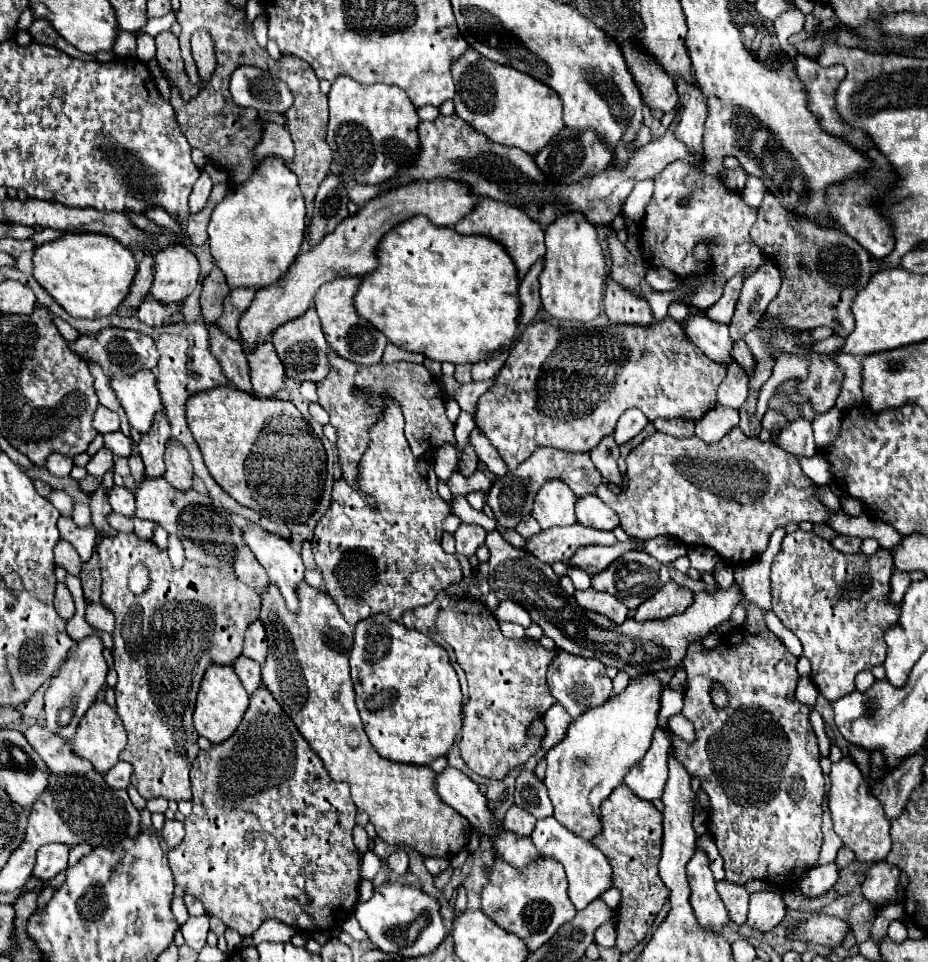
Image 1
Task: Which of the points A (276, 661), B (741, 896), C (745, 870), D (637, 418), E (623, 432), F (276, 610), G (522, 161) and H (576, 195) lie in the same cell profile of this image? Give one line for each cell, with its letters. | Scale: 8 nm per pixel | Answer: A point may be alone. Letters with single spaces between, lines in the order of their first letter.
A F
B
C
D E
G H

